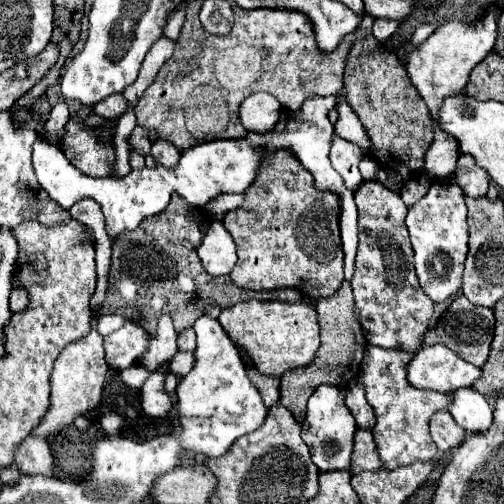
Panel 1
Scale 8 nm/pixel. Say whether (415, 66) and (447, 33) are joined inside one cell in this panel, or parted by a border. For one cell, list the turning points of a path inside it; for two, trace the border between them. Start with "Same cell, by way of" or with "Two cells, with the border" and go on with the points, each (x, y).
Same cell, by way of (418, 73)

